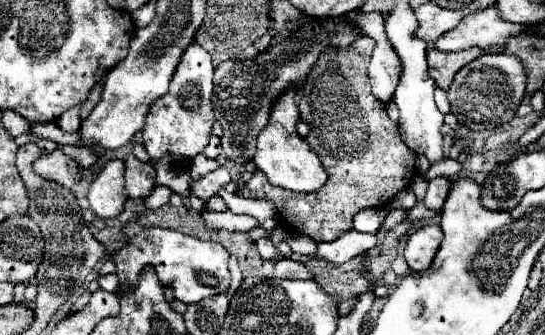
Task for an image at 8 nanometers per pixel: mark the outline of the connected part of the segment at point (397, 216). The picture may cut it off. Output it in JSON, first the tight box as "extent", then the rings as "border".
{"extent":[380,211,406,231],"border":[[[390,211],[390,213],[386,215],[380,231],[390,231],[390,229],[394,229],[398,223],[402,223],[404,219],[406,219],[406,211]]]}

